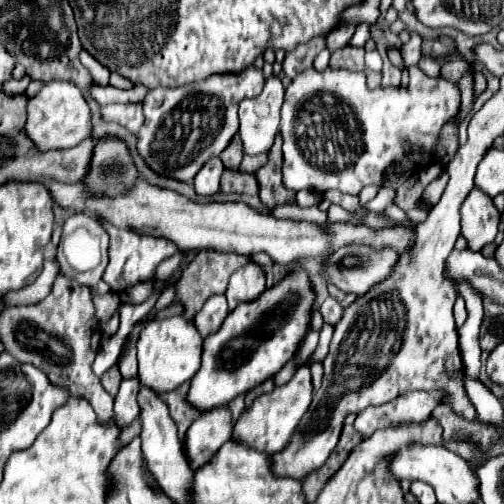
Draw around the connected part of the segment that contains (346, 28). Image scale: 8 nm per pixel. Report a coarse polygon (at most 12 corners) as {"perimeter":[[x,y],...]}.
{"perimeter":[[343,24],[327,34],[327,50],[343,48],[357,24]]}

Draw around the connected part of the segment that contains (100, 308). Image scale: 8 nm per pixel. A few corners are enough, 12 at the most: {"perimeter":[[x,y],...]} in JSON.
{"perimeter":[[93,290],[97,318],[101,324],[119,308],[113,292],[99,296]]}

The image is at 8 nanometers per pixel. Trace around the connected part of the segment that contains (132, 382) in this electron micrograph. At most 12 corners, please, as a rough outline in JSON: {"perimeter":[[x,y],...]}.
{"perimeter":[[139,378],[121,382],[115,420],[131,424],[139,416]]}

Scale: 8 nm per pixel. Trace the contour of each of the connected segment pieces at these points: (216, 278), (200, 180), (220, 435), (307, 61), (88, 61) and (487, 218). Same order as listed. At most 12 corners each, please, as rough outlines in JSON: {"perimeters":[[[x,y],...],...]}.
{"perimeters":[[[201,250],[177,282],[175,302],[193,320],[225,294],[247,256]],[[211,158],[195,176],[195,192],[213,196],[219,192],[223,162]],[[229,406],[203,412],[187,430],[193,470],[231,440]],[[315,38],[287,52],[283,72],[295,78],[313,66],[325,48],[325,38]],[[81,52],[81,64],[89,70],[93,84],[109,84],[111,72],[89,52]],[[473,188],[461,206],[461,234],[479,252],[497,236],[493,200]]]}

